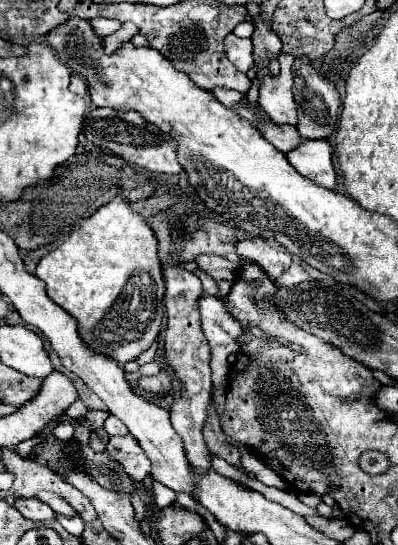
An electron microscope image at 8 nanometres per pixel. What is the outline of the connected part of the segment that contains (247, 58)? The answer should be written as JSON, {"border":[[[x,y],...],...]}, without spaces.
{"border":[[[228,35],[226,41],[226,55],[228,59],[242,71],[248,73],[248,69],[254,67],[254,57],[252,57],[252,41],[250,39],[238,39],[236,35]]]}

